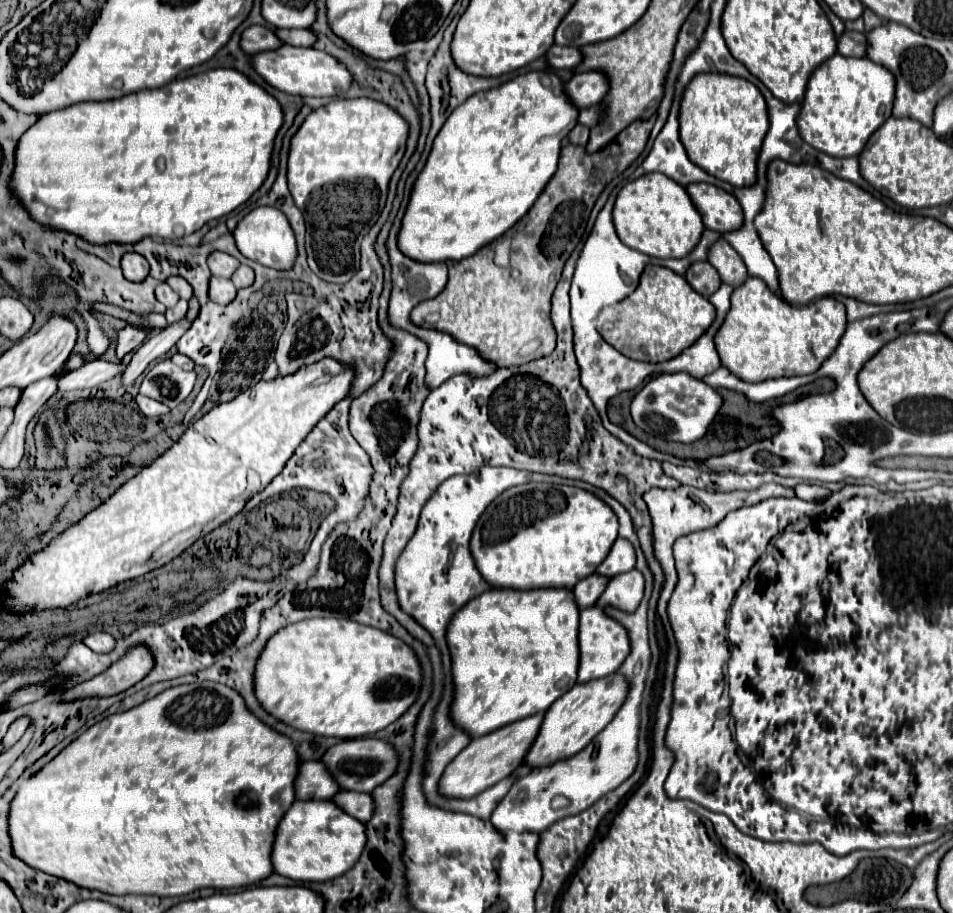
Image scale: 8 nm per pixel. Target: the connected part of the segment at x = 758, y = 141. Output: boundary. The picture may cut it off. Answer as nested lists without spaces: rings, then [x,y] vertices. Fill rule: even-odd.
[[[712,72],[694,76],[684,92],[678,120],[680,140],[696,166],[736,188],[756,184],[756,162],[770,120],[766,100],[752,82]]]

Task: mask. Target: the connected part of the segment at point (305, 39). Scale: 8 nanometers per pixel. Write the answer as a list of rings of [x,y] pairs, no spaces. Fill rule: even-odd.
[[[276,30],[276,34],[284,44],[292,46],[314,46],[314,42],[318,42],[318,36],[312,30]]]

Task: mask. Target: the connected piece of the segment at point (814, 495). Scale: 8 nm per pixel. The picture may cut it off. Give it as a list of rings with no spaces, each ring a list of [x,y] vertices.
[[[798,484],[794,490],[796,490],[798,498],[808,500],[808,502],[812,502],[812,500],[826,500],[832,494],[828,488],[816,486],[816,484]]]

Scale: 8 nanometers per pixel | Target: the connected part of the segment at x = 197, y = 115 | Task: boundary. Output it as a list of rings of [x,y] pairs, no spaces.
[[[216,68],[216,70],[208,70],[208,72],[202,72],[184,80],[172,80],[164,88],[140,90],[140,92],[134,92],[116,100],[78,102],[68,108],[54,110],[40,116],[40,120],[20,138],[20,144],[16,150],[16,170],[12,176],[12,188],[20,196],[20,202],[28,208],[30,216],[36,218],[36,222],[56,226],[60,230],[68,230],[72,234],[86,238],[88,242],[128,244],[128,242],[138,242],[146,236],[176,240],[176,238],[182,238],[200,230],[210,220],[228,216],[240,204],[250,200],[250,196],[264,184],[270,172],[274,138],[278,130],[282,128],[282,124],[284,124],[284,112],[282,112],[280,102],[272,94],[268,94],[262,86],[258,86],[256,82],[252,82],[248,76],[244,76],[242,72],[234,68]]]

